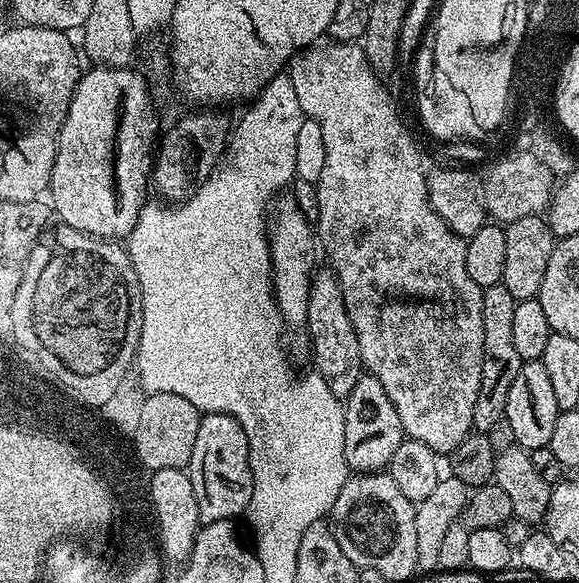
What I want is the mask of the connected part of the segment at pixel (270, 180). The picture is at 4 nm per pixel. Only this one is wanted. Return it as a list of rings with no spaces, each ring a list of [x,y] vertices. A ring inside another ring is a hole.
[[[286,74],[275,76],[245,108],[248,109],[245,110],[244,117],[238,122],[236,120],[231,129],[222,163],[212,175],[203,181],[187,199],[176,203],[145,203],[144,209],[138,214],[138,222],[134,226],[134,230],[126,237],[128,257],[131,258],[134,270],[138,274],[138,282],[142,290],[142,326],[140,327],[140,344],[136,347],[134,372],[138,377],[139,387],[145,393],[178,394],[180,397],[186,398],[186,402],[190,402],[190,406],[194,406],[201,414],[209,412],[226,414],[234,417],[240,423],[248,439],[253,494],[270,494],[270,510],[280,510],[280,526],[286,526],[286,542],[302,542],[302,534],[306,534],[307,528],[314,526],[314,522],[324,520],[331,513],[334,498],[338,498],[338,490],[342,490],[342,486],[348,481],[350,475],[350,469],[346,462],[344,404],[341,397],[330,394],[330,386],[326,386],[326,382],[322,382],[322,378],[317,372],[308,370],[305,376],[299,376],[292,369],[292,364],[288,361],[287,354],[284,353],[283,340],[284,331],[286,331],[284,315],[281,314],[280,307],[276,305],[272,286],[272,255],[268,245],[269,221],[266,217],[269,215],[270,205],[281,195],[279,192],[288,183],[293,183],[296,175],[294,154],[296,153],[298,129],[302,127],[302,122],[306,119],[302,105],[298,103],[298,94],[294,91],[294,82],[290,82],[290,78]]]

